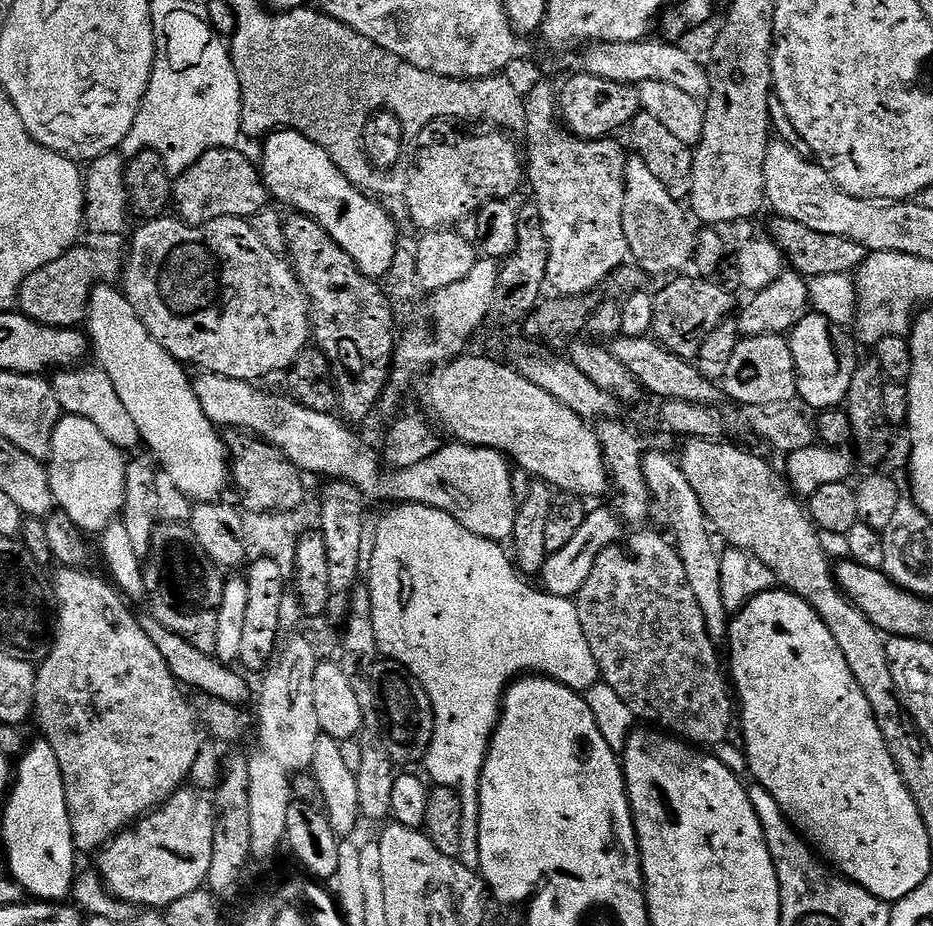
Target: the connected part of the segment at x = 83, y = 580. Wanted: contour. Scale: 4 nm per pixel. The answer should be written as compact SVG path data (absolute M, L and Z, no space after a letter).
M76 566L61 567L61 572L56 576L56 588L54 584L54 600L58 605L58 612L60 608L60 617L58 617L57 620L55 617L54 639L51 641L47 656L44 657L36 673L36 702L34 705L34 720L35 723L40 723L39 735L43 737L43 739L47 740L48 745L50 745L50 747L54 750L54 758L58 758L58 766L62 770L62 782L64 783L64 789L66 790L66 806L68 807L68 817L70 818L70 826L72 827L72 841L74 841L77 849L79 849L81 853L92 851L95 853L97 850L103 849L109 842L115 840L125 828L135 824L137 820L147 816L149 812L161 807L165 800L168 800L176 793L181 785L183 785L180 783L185 783L185 781L189 779L191 768L194 766L195 758L199 756L199 752L202 747L202 740L200 740L201 729L198 727L198 720L194 715L193 705L190 703L190 700L187 700L187 698L183 696L185 693L182 691L181 685L177 684L176 679L170 674L170 670L166 666L166 662L162 662L162 654L158 654L158 650L154 646L154 642L150 642L150 638L146 638L146 630L142 630L139 619L137 619L135 615L132 617L131 614L124 609L125 601L122 599L121 593L117 591L111 583L106 582L106 584L103 584L98 577L91 576L88 572L79 572L78 569L72 567Z

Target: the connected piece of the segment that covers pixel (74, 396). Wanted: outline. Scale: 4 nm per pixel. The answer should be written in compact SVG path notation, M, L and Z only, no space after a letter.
M84 367L61 369L51 379L54 394L63 413L86 418L88 421L94 423L94 426L98 427L98 430L110 442L115 443L116 448L129 450L128 448L139 446L141 443L140 431L134 423L134 418L127 413L126 406L123 405L121 398L118 397L118 392L115 390L109 376L100 370L99 367Z

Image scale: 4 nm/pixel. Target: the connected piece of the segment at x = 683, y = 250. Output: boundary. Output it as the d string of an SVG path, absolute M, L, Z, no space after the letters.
M639 154L633 155L632 161L627 161L624 169L624 229L626 230L626 242L631 259L639 267L643 268L649 277L680 274L693 263L693 256L697 250L697 233L693 230L688 216L684 213L685 205L679 200L670 198L666 186L650 174L646 162Z

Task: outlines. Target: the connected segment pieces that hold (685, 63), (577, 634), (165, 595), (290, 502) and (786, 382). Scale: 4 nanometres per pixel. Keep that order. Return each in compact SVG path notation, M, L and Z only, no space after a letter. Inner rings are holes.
M649 38L638 42L614 42L601 44L592 42L583 49L584 68L583 75L597 76L613 83L631 84L639 86L646 82L670 82L686 94L697 98L709 95L707 67L699 65L680 49L679 43L663 44L660 40ZM585 51L585 52L584 52Z
M400 504L393 512L388 512L380 520L376 528L376 541L372 544L372 561L367 561L366 576L368 581L366 587L372 599L372 617L374 618L374 634L380 647L381 653L386 657L393 656L400 664L405 664L413 672L415 683L424 689L428 701L432 704L434 723L430 743L427 745L428 753L424 756L424 768L428 771L431 782L438 788L449 788L456 792L462 802L462 834L458 845L458 859L460 863L473 870L480 867L480 851L478 850L478 822L480 821L480 775L484 769L484 763L488 757L488 744L492 735L496 732L496 726L500 723L500 710L504 693L509 684L513 683L521 674L539 674L548 677L549 680L556 680L559 684L573 688L574 691L584 694L592 685L599 683L600 669L597 660L594 658L591 640L586 638L582 626L578 622L578 610L575 603L566 597L549 595L548 592L539 587L531 588L522 579L513 557L504 553L503 543L487 540L478 534L470 534L466 526L458 523L453 516L446 514L437 508L431 508L425 504ZM448 651L457 652L460 655L460 676L452 669L452 656Z
M157 523L152 536L152 551L143 561L147 611L166 630L174 630L190 646L202 650L202 654L215 653L218 612L222 604L226 576L203 552L189 525ZM192 580L192 588L184 588Z
M232 430L227 433L226 443L230 453L230 480L240 491L240 500L252 512L273 514L292 511L303 503L306 493L302 484L302 473L295 468L287 456L273 444L267 444L251 434Z
M783 335L750 336L741 339L740 345L730 358L730 367L726 370L722 381L724 392L732 400L737 400L740 406L784 406L789 403L791 396L797 395L796 363L792 357L789 341Z

